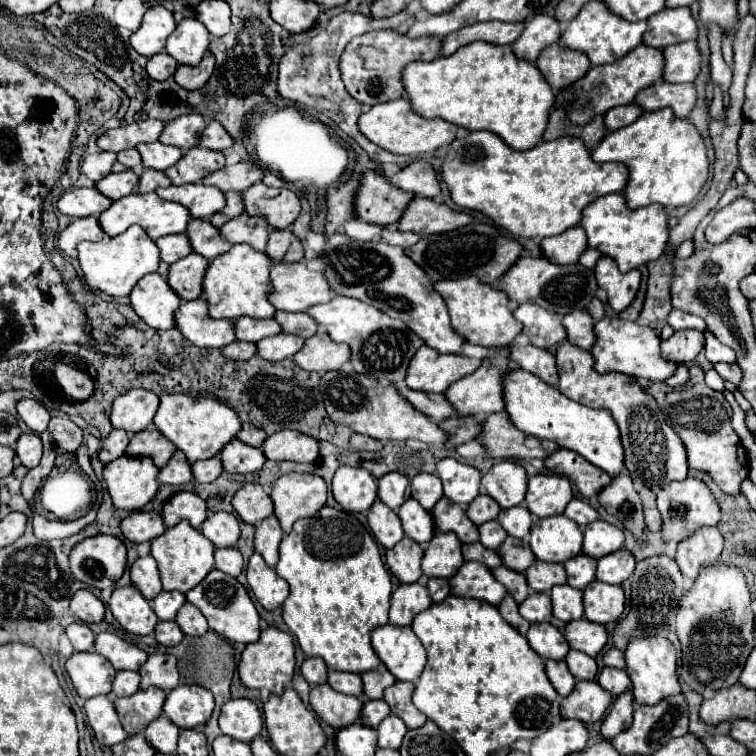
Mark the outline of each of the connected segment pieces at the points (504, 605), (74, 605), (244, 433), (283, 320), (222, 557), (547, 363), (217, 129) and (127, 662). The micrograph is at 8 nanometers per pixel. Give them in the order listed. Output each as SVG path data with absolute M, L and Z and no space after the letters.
M508 594L502 602L500 602L500 606L498 606L498 610L500 610L500 614L502 614L502 618L510 624L510 626L514 626L522 636L528 632L528 628L530 628L530 622L526 622L520 614L518 614L518 604L514 602L514 598Z
M78 590L72 596L70 610L86 624L94 624L94 622L104 620L104 604L90 590Z
M242 424L242 430L238 432L236 438L246 442L246 444L250 444L250 446L262 446L264 440L266 440L266 432L256 428L256 426L252 426L252 424Z
M278 310L278 312L274 314L274 318L278 320L278 324L282 326L284 332L296 334L296 336L300 336L300 338L312 338L312 336L318 332L316 320L312 320L306 312L290 314L290 312Z
M236 546L218 548L216 554L214 554L214 560L216 560L216 568L230 574L230 576L238 576L242 572L242 566L244 566L242 554L240 554L240 550Z
M532 344L528 346L512 346L510 350L512 360L526 372L536 374L550 386L558 386L558 370L556 370L556 358L548 350L540 350Z
M210 120L206 130L200 136L200 146L224 152L224 150L230 150L234 146L234 138L226 132L226 128L220 122Z
M110 632L96 636L96 652L102 654L114 666L114 670L140 670L148 658L144 650Z

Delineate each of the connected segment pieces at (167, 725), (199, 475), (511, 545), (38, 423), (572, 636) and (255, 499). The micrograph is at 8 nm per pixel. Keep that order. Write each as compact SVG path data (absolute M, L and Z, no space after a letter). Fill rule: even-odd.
M162 714L152 724L148 724L148 728L144 730L144 736L158 752L174 754L176 742L178 742L178 732L180 732L180 728L176 728L176 724L172 724L172 720L168 720L168 716Z
M208 458L208 460L200 460L192 464L192 472L194 472L194 480L198 482L214 482L224 470L220 466L220 458Z
M510 536L498 548L498 554L500 554L504 566L512 568L514 572L524 572L526 568L530 568L536 562L536 556L530 550L528 540L516 540Z
M22 398L20 402L18 402L18 416L26 422L26 426L32 430L32 432L36 432L36 434L42 434L46 428L48 428L48 422L50 422L50 414L48 414L48 410L40 404L40 402L36 402L36 400L32 400L32 398Z
M580 618L580 620L572 620L566 624L564 628L564 638L568 640L570 648L574 650L580 650L580 652L586 652L588 656L596 656L608 642L608 634L606 634L606 628L596 624L596 622L590 622L586 618ZM582 648L600 648L600 650L582 650Z
M244 484L232 498L236 514L246 524L260 524L268 514L274 514L274 502L264 492L262 484Z

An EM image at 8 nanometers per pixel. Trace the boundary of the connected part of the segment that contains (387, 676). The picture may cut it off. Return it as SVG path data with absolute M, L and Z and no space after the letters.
M380 664L376 670L364 672L362 680L364 680L364 694L370 700L380 700L384 690L396 682L384 664Z

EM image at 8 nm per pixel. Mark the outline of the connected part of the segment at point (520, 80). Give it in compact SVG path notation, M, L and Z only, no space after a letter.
M472 42L452 56L440 56L432 62L412 62L404 68L402 74L406 94L412 102L412 108L426 118L444 118L452 124L464 126L468 130L490 130L498 134L514 150L530 150L540 140L548 126L550 108L554 106L554 94L550 84L544 80L540 70L526 60L516 58L510 44L484 44Z

